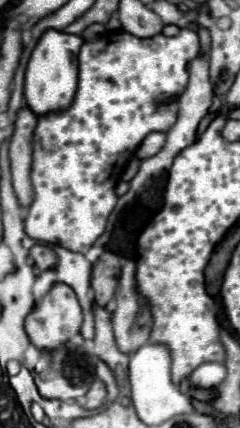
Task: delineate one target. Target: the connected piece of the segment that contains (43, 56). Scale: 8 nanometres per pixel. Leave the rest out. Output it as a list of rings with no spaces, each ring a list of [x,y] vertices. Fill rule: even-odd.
[[[47,30],[35,46],[25,72],[25,104],[35,116],[47,116],[51,112],[67,110],[77,90],[77,52],[81,48],[81,36]]]

